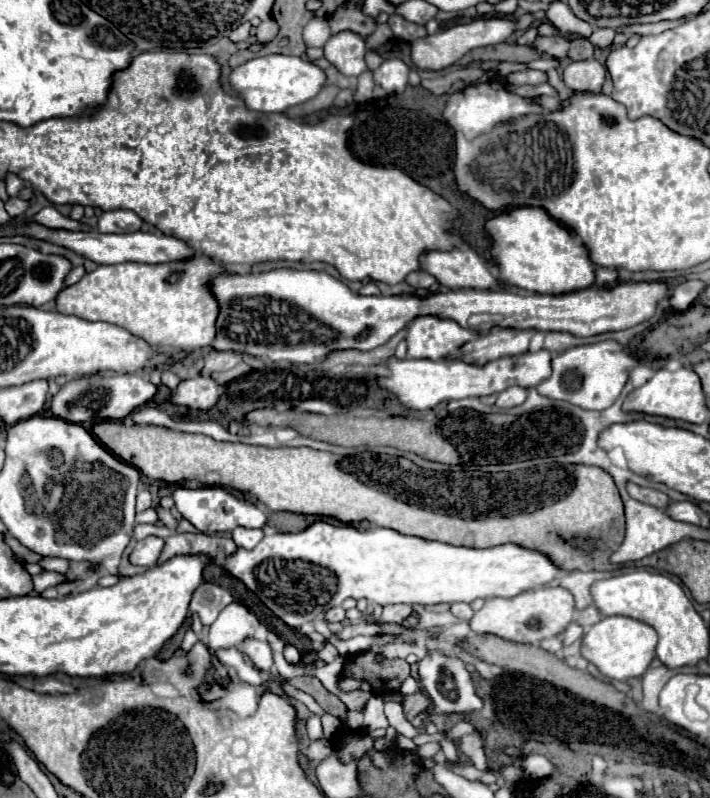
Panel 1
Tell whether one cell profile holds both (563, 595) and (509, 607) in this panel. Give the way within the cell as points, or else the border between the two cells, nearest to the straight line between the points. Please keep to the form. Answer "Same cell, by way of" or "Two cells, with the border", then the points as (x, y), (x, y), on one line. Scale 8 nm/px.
Same cell, by way of (537, 610)

